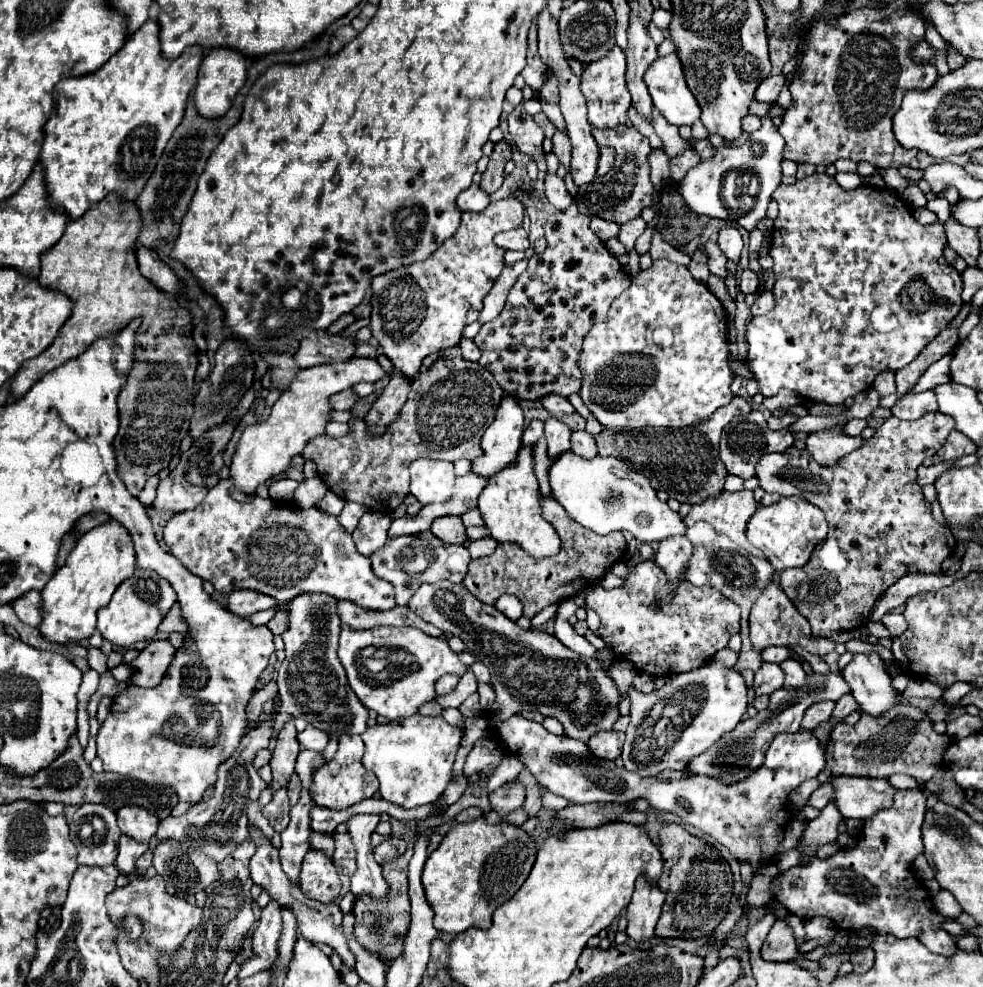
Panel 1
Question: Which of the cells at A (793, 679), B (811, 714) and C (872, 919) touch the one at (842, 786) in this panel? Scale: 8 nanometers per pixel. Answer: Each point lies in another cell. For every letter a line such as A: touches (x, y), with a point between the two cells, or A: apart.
A: apart
B: apart
C: touches (885, 808)

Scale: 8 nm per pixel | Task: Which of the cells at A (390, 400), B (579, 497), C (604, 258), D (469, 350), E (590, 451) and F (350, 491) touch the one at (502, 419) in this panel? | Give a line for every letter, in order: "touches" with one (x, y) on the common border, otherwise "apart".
A: apart
B: apart
C: touches (513, 394)
D: apart
E: apart
F: touches (485, 428)

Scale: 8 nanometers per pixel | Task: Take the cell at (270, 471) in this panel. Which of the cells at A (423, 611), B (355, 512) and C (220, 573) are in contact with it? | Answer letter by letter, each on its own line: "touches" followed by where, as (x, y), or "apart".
A: apart
B: apart
C: touches (235, 498)

